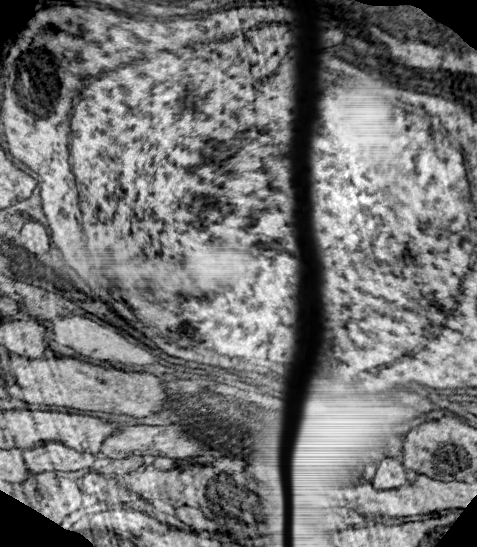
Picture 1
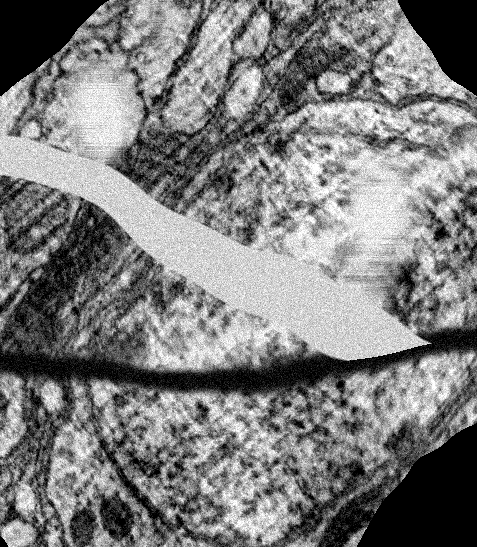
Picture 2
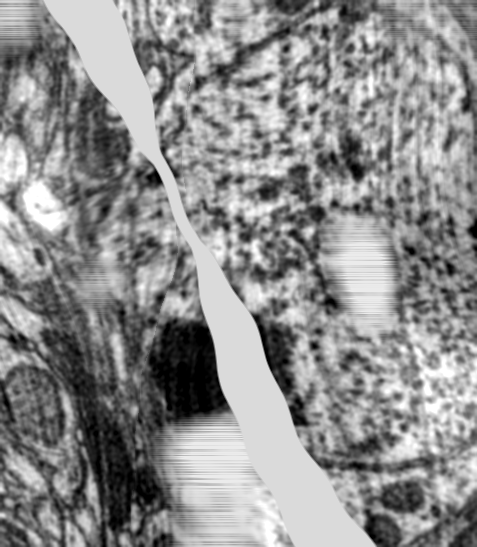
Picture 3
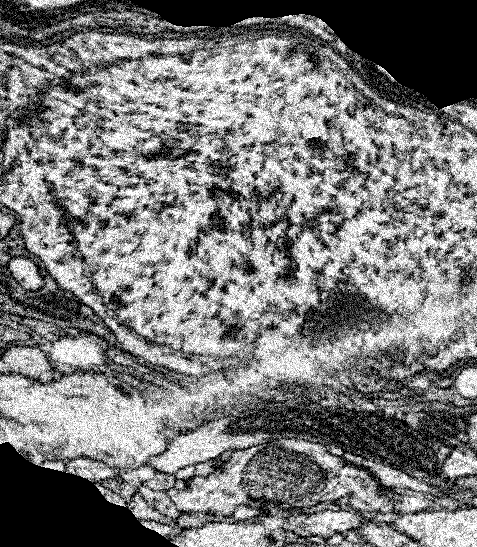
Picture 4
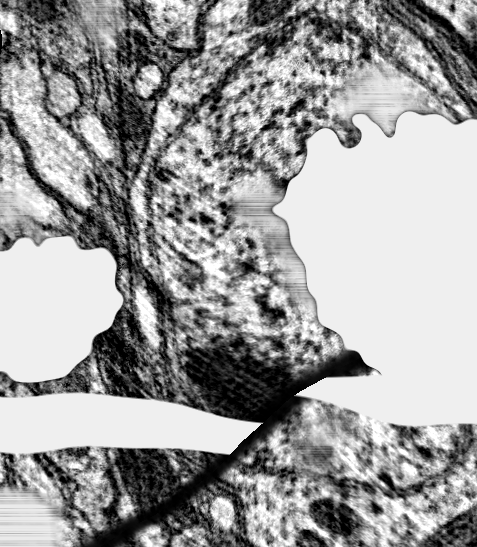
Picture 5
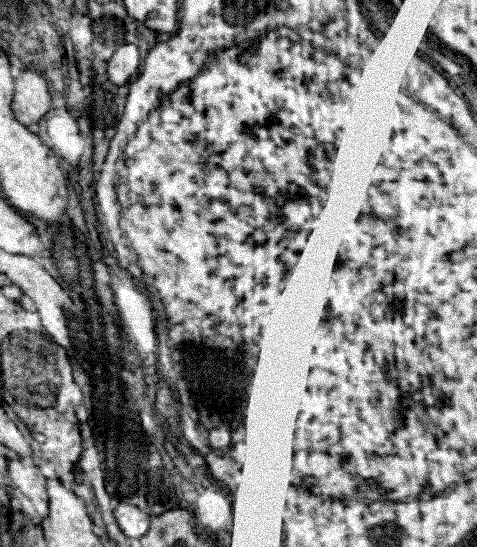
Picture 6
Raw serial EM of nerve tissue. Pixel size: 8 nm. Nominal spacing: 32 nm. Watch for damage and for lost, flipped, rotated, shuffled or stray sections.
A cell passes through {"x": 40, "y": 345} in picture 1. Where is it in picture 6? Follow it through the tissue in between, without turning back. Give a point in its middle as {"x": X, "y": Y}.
{"x": 31, "y": 99}

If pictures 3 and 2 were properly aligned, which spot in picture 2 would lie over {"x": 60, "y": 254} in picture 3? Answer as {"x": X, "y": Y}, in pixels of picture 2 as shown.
{"x": 213, "y": 127}

